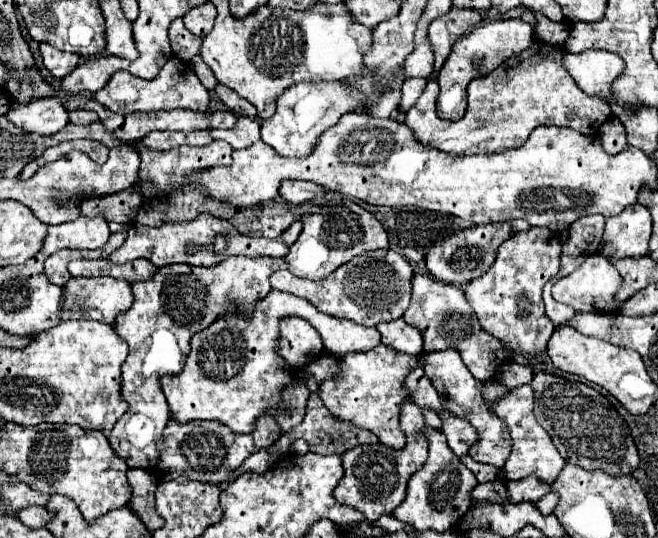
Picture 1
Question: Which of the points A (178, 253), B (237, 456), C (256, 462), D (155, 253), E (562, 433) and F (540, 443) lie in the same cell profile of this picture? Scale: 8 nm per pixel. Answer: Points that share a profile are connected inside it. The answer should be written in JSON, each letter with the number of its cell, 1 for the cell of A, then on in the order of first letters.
{"A":1,"B":2,"C":3,"D":1,"E":4,"F":5}

